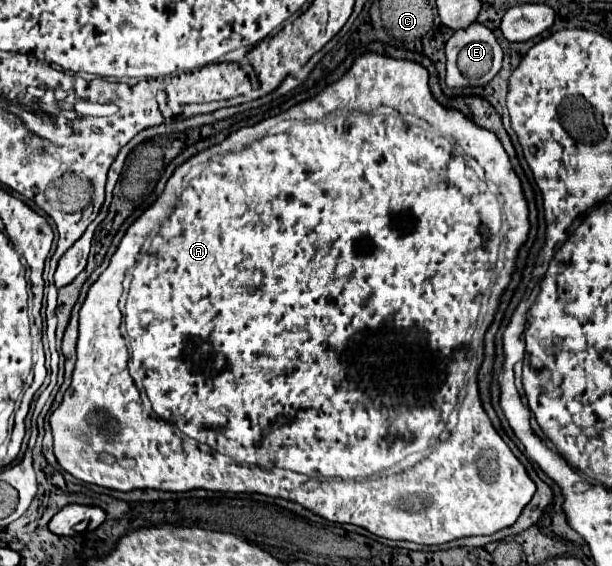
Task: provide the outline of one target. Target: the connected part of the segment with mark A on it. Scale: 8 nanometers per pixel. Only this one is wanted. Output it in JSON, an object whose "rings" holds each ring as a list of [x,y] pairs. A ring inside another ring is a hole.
{"rings":[[[366,53],[354,61],[352,69],[338,83],[326,87],[310,101],[298,103],[296,107],[266,118],[256,125],[243,127],[222,143],[200,152],[180,165],[168,179],[166,189],[158,197],[158,201],[130,225],[116,253],[112,255],[108,269],[88,289],[86,301],[80,309],[80,337],[76,345],[78,361],[74,367],[72,383],[64,393],[64,403],[50,417],[50,425],[54,431],[54,455],[60,467],[84,483],[94,483],[114,491],[212,489],[230,493],[264,493],[268,497],[294,501],[328,521],[364,525],[364,529],[378,537],[402,539],[418,545],[442,545],[470,535],[492,535],[504,527],[510,527],[518,519],[526,503],[532,499],[536,485],[528,477],[524,465],[512,455],[510,447],[492,427],[488,415],[482,409],[482,403],[464,401],[464,397],[470,373],[474,373],[478,385],[478,369],[468,369],[468,365],[472,353],[470,339],[476,329],[482,295],[488,291],[488,287],[489,298],[491,293],[498,295],[504,291],[514,269],[516,253],[528,237],[528,205],[522,193],[520,179],[514,173],[508,153],[496,135],[480,129],[478,125],[472,125],[472,121],[468,121],[458,111],[456,119],[446,119],[446,111],[454,109],[444,109],[434,101],[428,87],[428,71],[422,65]],[[503,213],[510,225],[506,233],[504,271],[496,277],[494,285],[490,286],[500,247],[498,233]],[[142,243],[150,243],[146,253],[140,251]],[[472,249],[474,253],[478,253],[470,259]],[[126,273],[131,275],[132,281],[128,301],[122,312],[118,309],[118,299],[123,294],[122,281]],[[128,351],[129,359],[131,358],[142,379],[142,390],[129,373]],[[174,425],[188,437],[180,437],[180,431]],[[194,439],[212,445],[216,451],[230,455],[238,463],[228,461],[220,453],[202,451]]]}

